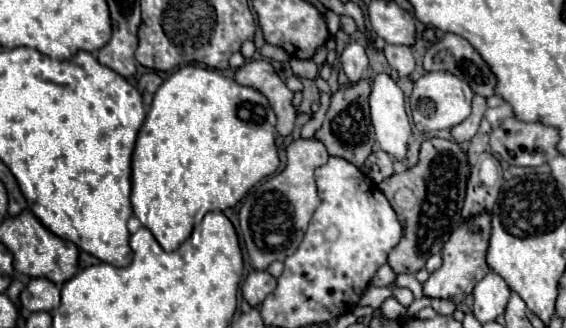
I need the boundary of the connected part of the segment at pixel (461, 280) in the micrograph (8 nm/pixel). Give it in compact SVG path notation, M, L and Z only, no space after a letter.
M480 213L480 217L468 217L468 221L462 221L450 239L444 243L442 249L442 265L434 273L430 273L428 281L424 283L424 295L426 297L438 297L438 299L452 299L460 293L472 291L472 287L490 271L486 263L486 251L490 243L492 233L492 213Z

